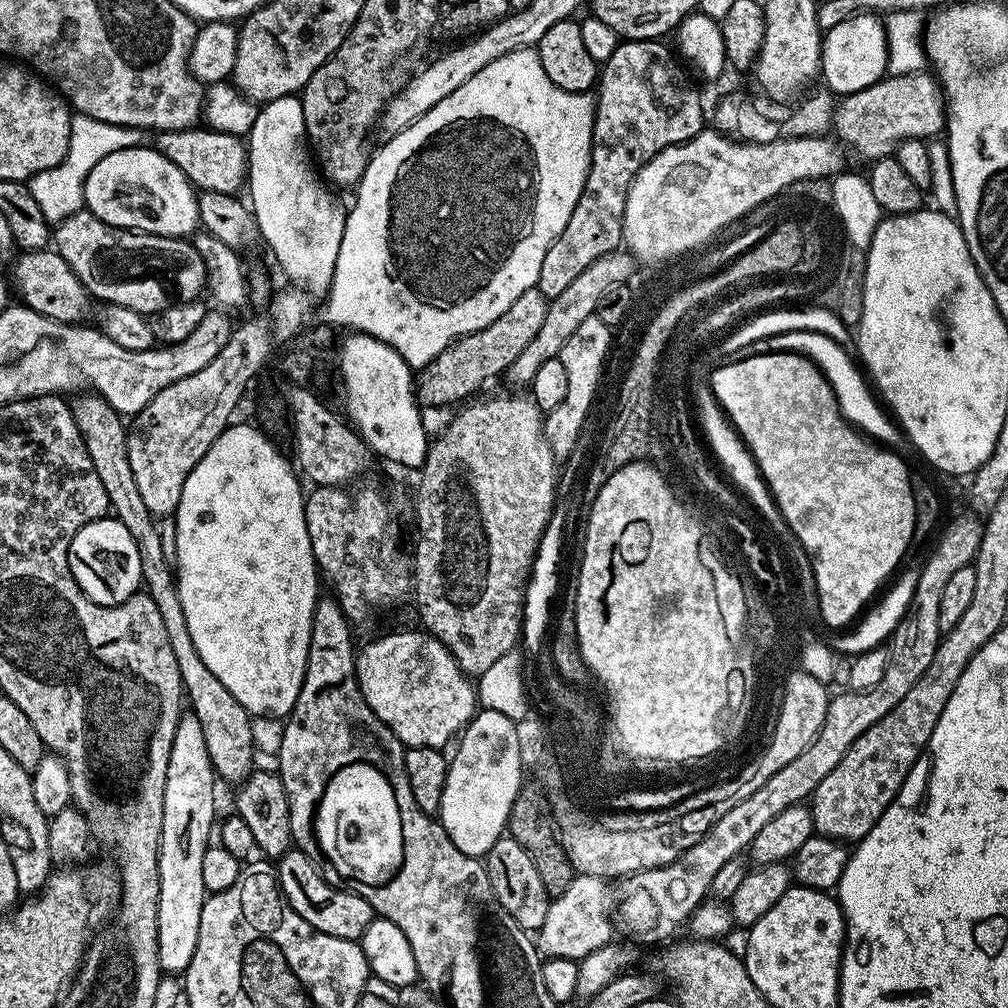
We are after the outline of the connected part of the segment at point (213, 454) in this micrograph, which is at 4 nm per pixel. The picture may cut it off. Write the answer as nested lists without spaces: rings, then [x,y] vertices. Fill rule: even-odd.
[[[233,423],[227,427],[221,436],[210,446],[208,453],[198,462],[182,486],[181,500],[174,513],[174,531],[176,533],[176,561],[174,575],[176,589],[182,602],[182,610],[186,618],[186,626],[190,630],[190,638],[194,638],[194,647],[198,654],[202,654],[202,662],[210,666],[210,671],[238,702],[253,717],[271,716],[284,718],[291,713],[294,705],[298,702],[298,694],[302,690],[302,682],[306,674],[306,662],[310,650],[310,630],[316,602],[321,595],[321,577],[318,575],[314,550],[310,546],[310,534],[306,534],[306,514],[304,502],[306,499],[305,489],[300,489],[301,477],[288,465],[288,460],[263,436],[265,433],[259,427],[251,428],[248,424]]]

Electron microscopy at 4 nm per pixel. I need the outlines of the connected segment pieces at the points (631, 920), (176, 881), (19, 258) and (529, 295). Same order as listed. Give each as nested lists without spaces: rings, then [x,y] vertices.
[[[976,514],[967,515],[949,522],[936,549],[929,554],[928,561],[922,564],[910,606],[906,606],[906,614],[892,631],[887,645],[886,674],[882,674],[878,686],[865,692],[837,691],[838,694],[831,697],[820,732],[794,762],[787,763],[782,770],[771,775],[750,798],[743,799],[732,810],[726,810],[726,814],[718,818],[709,832],[694,846],[681,851],[672,864],[667,864],[665,868],[631,873],[623,881],[625,884],[618,888],[619,899],[614,905],[614,928],[619,935],[621,932],[629,936],[624,937],[629,941],[637,940],[632,941],[637,945],[660,946],[671,941],[675,937],[672,935],[683,924],[685,927],[691,921],[693,912],[705,903],[718,870],[722,870],[730,858],[747,850],[754,842],[754,837],[761,832],[762,826],[769,824],[777,814],[782,814],[782,810],[795,804],[804,804],[812,792],[818,790],[818,782],[822,782],[822,778],[826,778],[826,774],[830,774],[830,770],[842,762],[846,750],[850,750],[850,746],[854,746],[854,742],[858,742],[858,738],[862,738],[862,734],[874,726],[874,722],[886,718],[886,714],[890,714],[890,710],[894,710],[894,706],[898,706],[898,702],[910,694],[910,686],[914,686],[914,682],[926,674],[926,666],[930,666],[934,650],[938,650],[940,645],[942,633],[938,610],[942,610],[942,593],[947,582],[956,571],[962,570],[962,566],[976,559],[978,546],[982,542],[984,525],[981,517]]]
[[[185,711],[177,722],[173,748],[166,766],[166,790],[162,794],[162,838],[158,854],[158,962],[161,969],[168,974],[183,974],[190,966],[190,958],[194,958],[194,946],[198,946],[198,926],[202,922],[202,906],[206,899],[202,860],[213,843],[210,832],[218,822],[216,784],[218,785],[218,777],[206,750],[206,738],[202,738],[202,726],[195,712]]]
[[[45,250],[42,252],[25,252],[21,251],[15,257],[14,265],[16,269],[13,270],[11,279],[14,281],[14,288],[21,292],[23,303],[28,307],[34,309],[38,314],[42,314],[46,318],[54,318],[63,324],[80,324],[88,316],[88,311],[91,310],[93,301],[90,299],[84,284],[76,277],[74,270],[64,259],[59,256],[55,250]]]
[[[539,287],[526,290],[502,318],[490,322],[480,332],[471,332],[469,336],[459,336],[458,339],[442,354],[438,354],[428,363],[425,368],[419,369],[414,380],[414,387],[421,405],[429,404],[432,408],[444,408],[447,404],[459,405],[469,398],[475,397],[476,392],[487,380],[495,376],[503,377],[508,368],[538,338],[538,330],[546,322],[546,310],[548,309],[549,297],[540,291]]]

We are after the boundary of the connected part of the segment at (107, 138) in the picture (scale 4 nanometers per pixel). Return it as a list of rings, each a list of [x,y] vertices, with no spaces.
[[[77,115],[72,121],[72,133],[70,134],[70,146],[66,158],[58,166],[47,168],[36,173],[27,186],[34,194],[34,202],[38,202],[38,210],[46,217],[49,225],[61,224],[70,214],[81,211],[84,208],[84,183],[102,158],[106,154],[114,154],[123,148],[139,147],[144,136],[141,129],[127,128],[117,124],[107,124],[92,120],[88,116]]]

